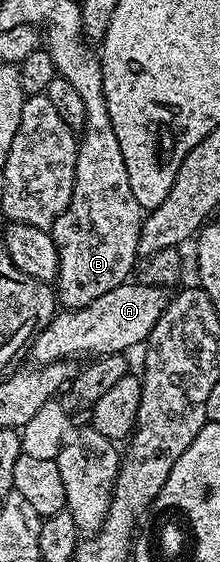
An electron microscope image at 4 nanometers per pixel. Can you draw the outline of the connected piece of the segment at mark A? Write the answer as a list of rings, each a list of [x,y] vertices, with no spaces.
[[[126,281],[120,283],[115,289],[111,289],[111,293],[103,293],[103,297],[95,297],[95,301],[91,301],[91,305],[80,307],[74,311],[65,309],[53,316],[48,325],[37,332],[31,343],[31,351],[33,347],[33,363],[44,365],[47,363],[56,363],[64,360],[66,357],[77,357],[80,351],[86,351],[89,357],[99,355],[119,355],[122,353],[132,352],[132,347],[140,348],[142,344],[148,340],[151,329],[155,329],[157,319],[165,311],[167,302],[167,293],[165,287],[154,287],[152,283],[144,281]]]

